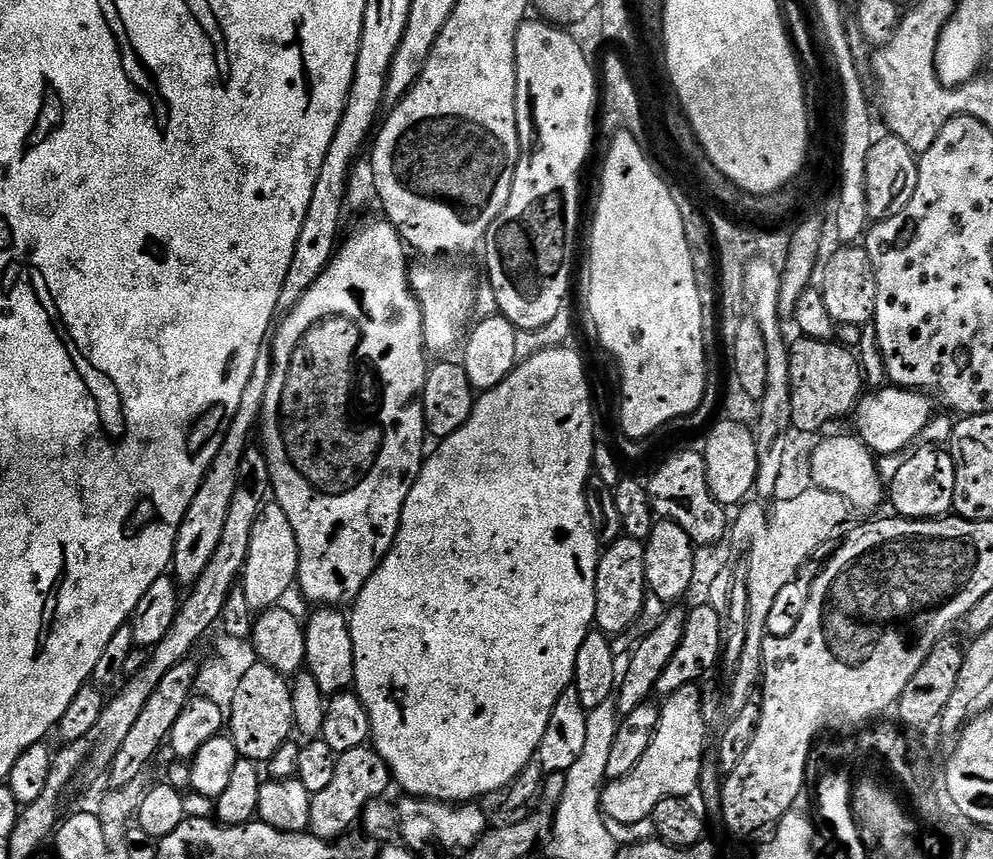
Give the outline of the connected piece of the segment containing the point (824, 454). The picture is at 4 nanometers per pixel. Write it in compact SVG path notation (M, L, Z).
M855 434L821 439L812 450L809 470L815 487L838 494L857 513L872 512L883 500L885 503L886 484L880 477L877 457Z

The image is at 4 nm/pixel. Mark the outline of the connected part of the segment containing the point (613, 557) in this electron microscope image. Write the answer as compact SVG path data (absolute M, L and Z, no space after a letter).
M626 535L607 545L600 553L600 565L596 571L596 622L595 627L609 637L616 638L619 632L624 632L640 616L646 597L646 570L644 569L644 544L631 540Z

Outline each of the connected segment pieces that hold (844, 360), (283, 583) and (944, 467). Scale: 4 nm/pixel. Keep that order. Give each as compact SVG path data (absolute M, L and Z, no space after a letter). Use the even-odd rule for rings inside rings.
M800 338L791 345L790 351L790 378L792 379L793 398L793 429L819 433L819 428L827 426L831 420L840 420L843 416L851 417L855 413L857 404L862 399L866 383L864 373L861 371L861 361L855 351L841 346L838 342L826 340L809 340Z
M269 502L264 505L262 514L258 514L258 522L254 522L254 531L250 533L250 550L242 573L246 602L250 602L253 613L259 614L277 607L291 588L293 591L297 574L298 538L294 538L294 529L290 526L290 518L286 518L286 510L282 510L278 503Z
M920 446L913 456L904 456L902 468L890 481L890 504L897 517L905 520L938 520L952 512L956 467L947 447Z

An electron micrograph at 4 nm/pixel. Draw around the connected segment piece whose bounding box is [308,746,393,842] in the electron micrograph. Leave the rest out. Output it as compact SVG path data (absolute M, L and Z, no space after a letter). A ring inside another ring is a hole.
M371 746L355 748L339 753L336 758L336 773L333 780L323 790L315 792L310 806L310 822L308 827L312 835L336 842L352 823L359 821L364 808L372 800L379 800L385 795L388 784L393 783L392 773L386 762Z

